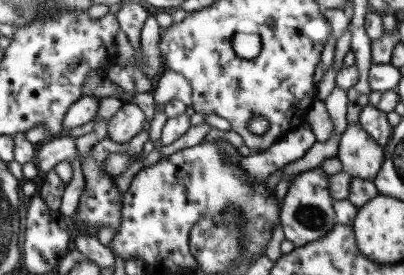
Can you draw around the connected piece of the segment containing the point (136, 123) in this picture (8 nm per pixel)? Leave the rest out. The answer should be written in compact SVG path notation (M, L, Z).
M124 103L107 123L108 136L124 144L130 142L137 134L142 132L146 122L146 114L140 106L133 103Z

